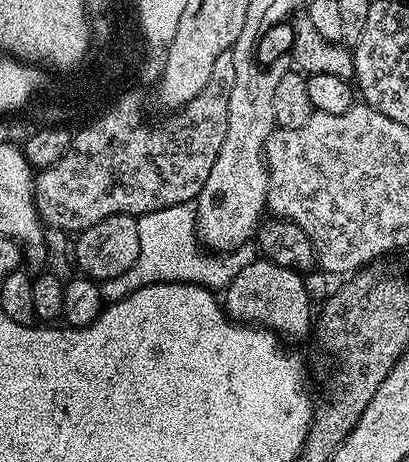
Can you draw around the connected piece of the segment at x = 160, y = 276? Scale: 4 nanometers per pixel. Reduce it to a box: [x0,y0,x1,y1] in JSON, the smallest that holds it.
[100,205,258,303]

